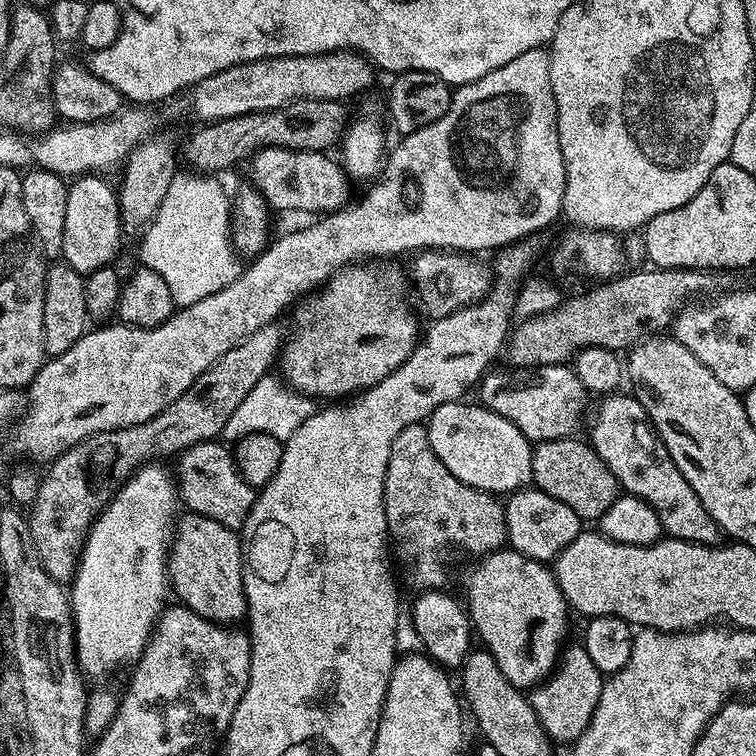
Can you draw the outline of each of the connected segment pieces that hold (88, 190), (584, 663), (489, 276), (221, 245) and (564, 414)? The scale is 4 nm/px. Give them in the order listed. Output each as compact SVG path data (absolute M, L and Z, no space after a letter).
M81 174L68 184L66 194L66 230L62 234L62 260L81 274L87 274L107 268L113 263L116 251L120 248L120 232L122 225L120 222L120 201L115 187L112 188L103 180L100 174Z
M583 643L571 644L563 649L552 675L547 680L540 681L530 692L532 709L542 730L549 740L565 746L575 742L584 733L586 726L590 726L594 710L598 706L598 698L602 698L606 679L605 673L594 666L590 654L586 654Z
M420 250L411 260L410 288L414 293L414 304L428 318L454 314L454 310L478 304L492 291L493 269L489 265L487 268L479 255L451 250Z
M177 174L170 182L170 190L166 190L166 198L143 229L140 240L140 261L145 268L154 270L161 276L170 289L173 305L185 308L194 302L202 302L202 298L210 298L210 294L218 294L222 286L234 282L234 278L242 271L241 261L232 244L232 210L230 196L220 189L219 179L208 174Z
M544 364L531 371L511 366L497 367L485 372L484 379L478 385L479 403L494 414L502 414L527 440L563 440L571 437L580 424L582 412L588 406L590 394L578 382L575 367L568 364Z

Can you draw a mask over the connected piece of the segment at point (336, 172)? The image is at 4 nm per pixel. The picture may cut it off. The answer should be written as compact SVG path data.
M261 148L250 160L250 174L253 180L251 183L275 211L278 209L284 212L316 212L312 214L337 211L349 203L351 183L341 165L330 157L327 153L316 151Z

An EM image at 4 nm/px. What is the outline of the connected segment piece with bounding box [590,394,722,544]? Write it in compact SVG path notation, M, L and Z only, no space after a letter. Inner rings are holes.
M608 394L596 408L596 417L592 420L592 449L610 466L617 485L627 495L637 496L654 506L658 514L663 535L674 540L685 540L695 544L719 544L722 533L714 518L702 506L698 494L682 478L682 470L674 466L666 446L660 441L660 435L652 427L646 410L631 394Z

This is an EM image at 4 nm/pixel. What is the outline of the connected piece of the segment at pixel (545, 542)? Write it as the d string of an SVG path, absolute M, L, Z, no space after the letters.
M535 486L520 488L511 493L503 501L503 505L506 514L507 547L531 560L555 561L556 555L566 550L566 546L570 546L570 542L574 542L574 538L578 538L582 530L580 516L574 514L574 510L566 506L566 502L550 498L550 494Z

